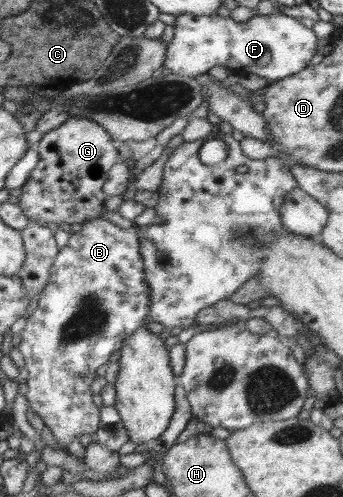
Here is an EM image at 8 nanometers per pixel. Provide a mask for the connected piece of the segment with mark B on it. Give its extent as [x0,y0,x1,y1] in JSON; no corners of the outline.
[17,217,152,446]

